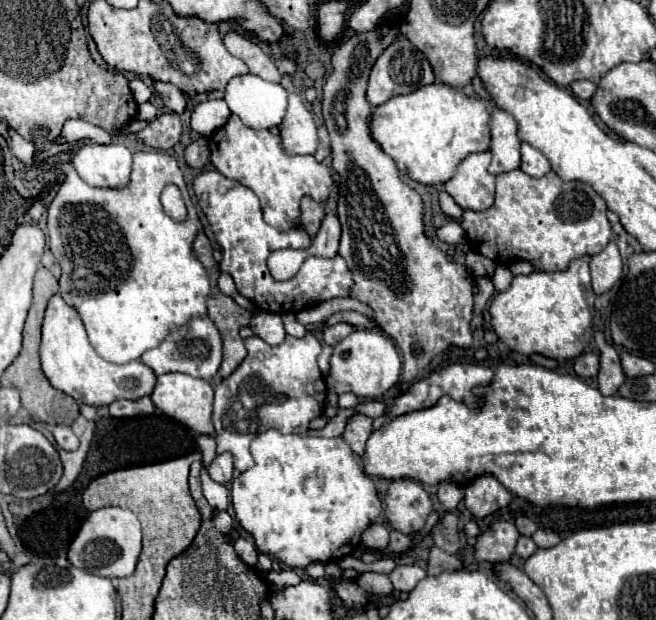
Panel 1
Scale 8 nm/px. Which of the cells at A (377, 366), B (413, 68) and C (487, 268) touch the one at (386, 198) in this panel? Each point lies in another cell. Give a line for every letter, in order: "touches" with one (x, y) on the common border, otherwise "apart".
A: touches (396, 347)
B: touches (370, 72)
C: touches (469, 271)

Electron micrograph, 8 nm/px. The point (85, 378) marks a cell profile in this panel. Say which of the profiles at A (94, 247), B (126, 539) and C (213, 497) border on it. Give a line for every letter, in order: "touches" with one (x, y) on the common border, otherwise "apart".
A: touches (88, 336)
B: apart
C: apart

